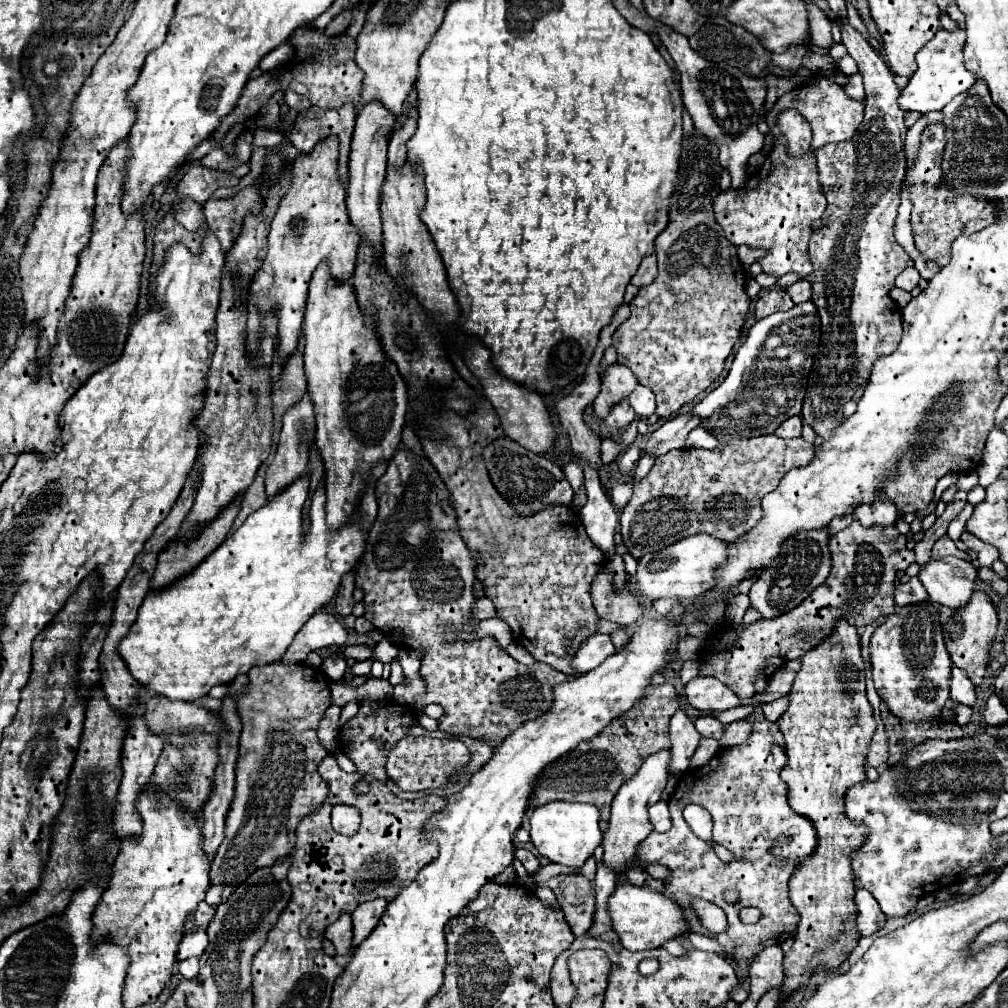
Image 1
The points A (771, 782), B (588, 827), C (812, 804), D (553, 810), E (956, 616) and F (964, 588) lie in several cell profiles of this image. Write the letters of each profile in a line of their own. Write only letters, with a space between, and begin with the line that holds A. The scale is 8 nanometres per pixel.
A
B D
C
E
F

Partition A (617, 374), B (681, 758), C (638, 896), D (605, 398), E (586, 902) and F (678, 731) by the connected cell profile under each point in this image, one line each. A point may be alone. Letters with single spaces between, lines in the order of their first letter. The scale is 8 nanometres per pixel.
A D
B F
C
E

